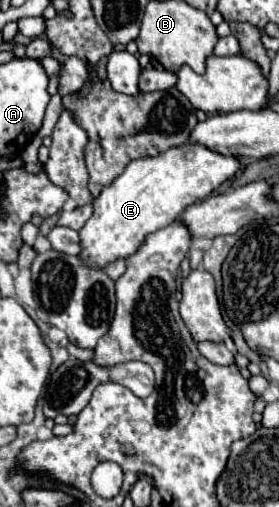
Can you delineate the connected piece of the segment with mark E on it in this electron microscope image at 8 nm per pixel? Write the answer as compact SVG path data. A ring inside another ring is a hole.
M198 142L170 148L154 158L132 160L94 200L94 214L78 230L82 248L78 258L90 268L106 268L118 258L126 260L142 246L148 234L166 228L188 206L210 196L222 182L230 180L238 168L238 156L218 154Z

